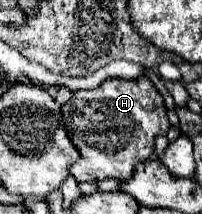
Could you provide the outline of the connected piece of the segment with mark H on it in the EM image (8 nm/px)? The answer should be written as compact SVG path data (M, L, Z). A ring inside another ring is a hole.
M145 76L135 80L113 78L105 80L95 90L73 92L71 100L65 102L61 110L69 138L81 152L81 160L69 168L79 182L101 182L105 178L119 178L121 182L131 180L135 166L151 160L155 138L167 136L171 128L163 96Z

